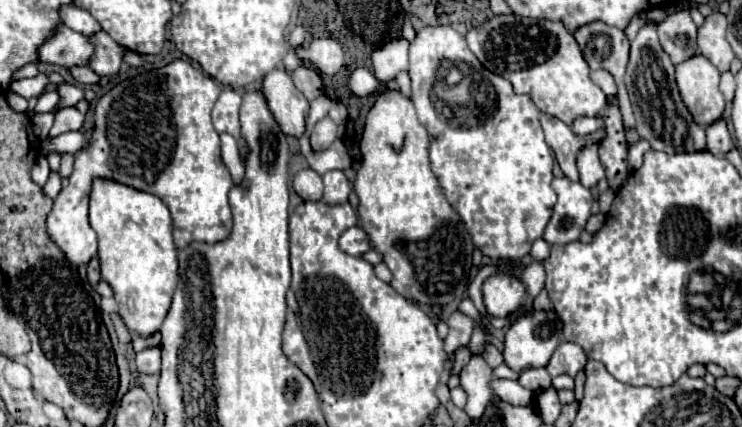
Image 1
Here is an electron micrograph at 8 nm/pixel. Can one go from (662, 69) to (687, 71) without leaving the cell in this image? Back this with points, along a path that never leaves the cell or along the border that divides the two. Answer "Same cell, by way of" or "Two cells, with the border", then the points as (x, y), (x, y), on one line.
Two cells, with the border (675, 67), (675, 79), (680, 96), (688, 107), (694, 122), (705, 127)

